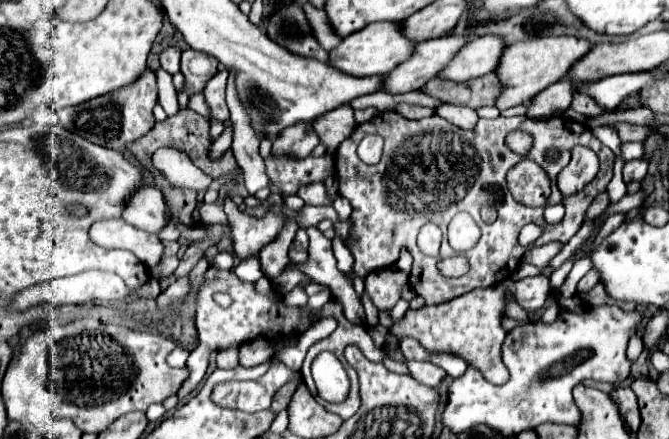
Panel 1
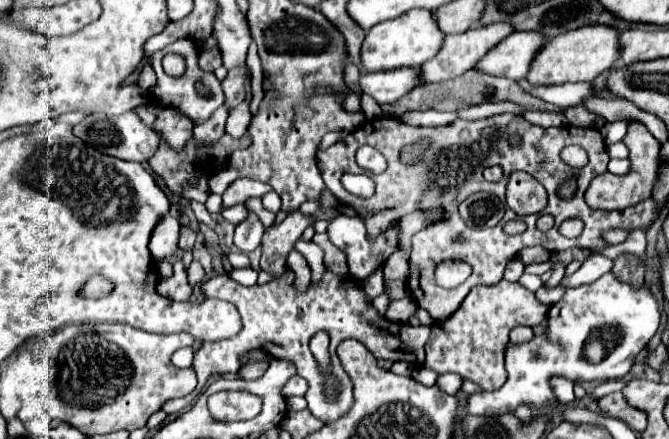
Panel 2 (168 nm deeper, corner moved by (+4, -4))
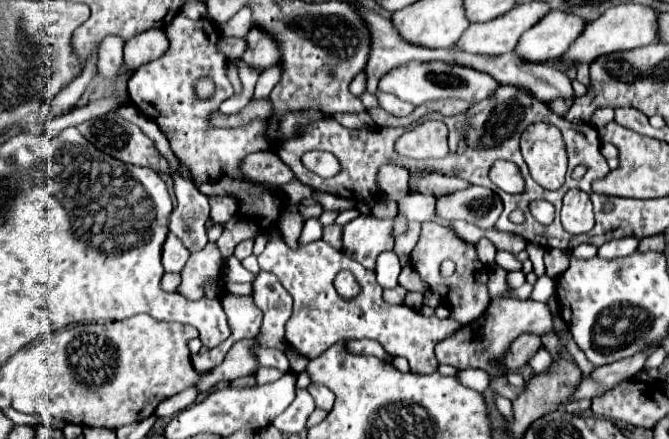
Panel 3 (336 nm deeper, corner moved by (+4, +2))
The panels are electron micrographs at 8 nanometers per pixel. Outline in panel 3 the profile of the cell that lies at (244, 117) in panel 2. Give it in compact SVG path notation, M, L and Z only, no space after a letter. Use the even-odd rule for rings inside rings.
M278 61L272 67L268 67L266 71L262 71L262 75L258 77L258 83L256 83L256 89L254 89L254 97L268 97L280 77L282 77L282 63Z

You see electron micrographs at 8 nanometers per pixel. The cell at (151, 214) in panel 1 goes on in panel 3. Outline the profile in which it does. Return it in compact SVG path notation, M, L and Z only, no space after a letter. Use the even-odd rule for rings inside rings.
M168 235L166 243L164 243L164 253L162 253L164 269L168 273L182 273L188 257L190 257L190 251L186 251L186 247L182 247L182 243L178 243L178 239Z

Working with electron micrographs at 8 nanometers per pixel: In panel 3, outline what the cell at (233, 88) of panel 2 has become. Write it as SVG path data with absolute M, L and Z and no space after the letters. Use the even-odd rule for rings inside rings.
M254 25L248 33L248 51L244 53L244 61L258 65L260 69L272 67L280 57L280 43L274 39L274 35L266 33L262 27Z

